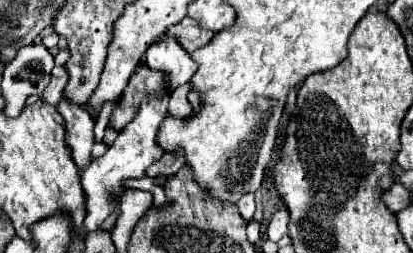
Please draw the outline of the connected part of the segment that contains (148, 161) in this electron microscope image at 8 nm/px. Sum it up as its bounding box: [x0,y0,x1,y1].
[80,95,168,231]

